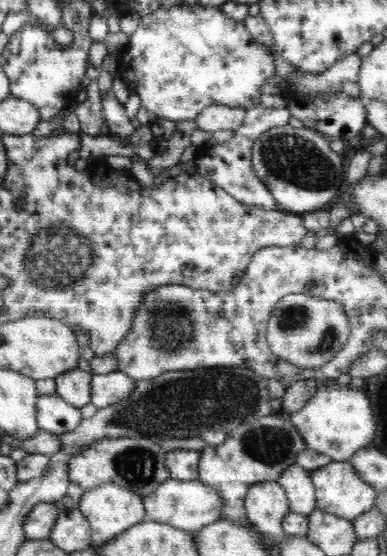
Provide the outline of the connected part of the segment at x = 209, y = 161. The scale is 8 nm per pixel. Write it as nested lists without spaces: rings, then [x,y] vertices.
[[[262,104],[246,110],[245,122],[234,131],[234,135],[226,142],[218,145],[204,145],[198,148],[194,159],[176,163],[168,169],[155,174],[146,163],[146,159],[132,161],[129,175],[136,178],[139,184],[148,188],[161,186],[165,180],[176,177],[179,173],[195,173],[203,177],[209,177],[213,185],[223,188],[232,198],[245,205],[263,207],[265,210],[277,209],[275,198],[269,188],[263,184],[252,165],[251,153],[254,140],[257,140],[267,130],[289,125],[291,112],[285,108],[265,108]]]

